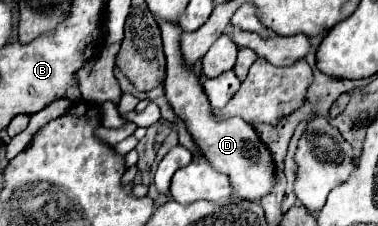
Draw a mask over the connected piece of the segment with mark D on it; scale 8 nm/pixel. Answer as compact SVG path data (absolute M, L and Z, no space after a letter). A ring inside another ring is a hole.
M155 17L161 29L161 39L163 39L163 49L167 57L167 77L165 77L165 95L175 111L175 115L187 125L191 137L199 145L201 153L205 159L221 173L229 175L229 181L233 189L237 191L239 197L259 201L269 189L275 185L275 167L273 167L273 157L269 149L261 143L259 135L255 129L245 123L241 117L231 117L225 121L215 119L213 109L209 107L209 99L205 99L205 91L201 91L201 81L199 75L185 67L181 63L181 47L177 47L177 39L181 39L183 29L177 23L161 23L161 19Z

